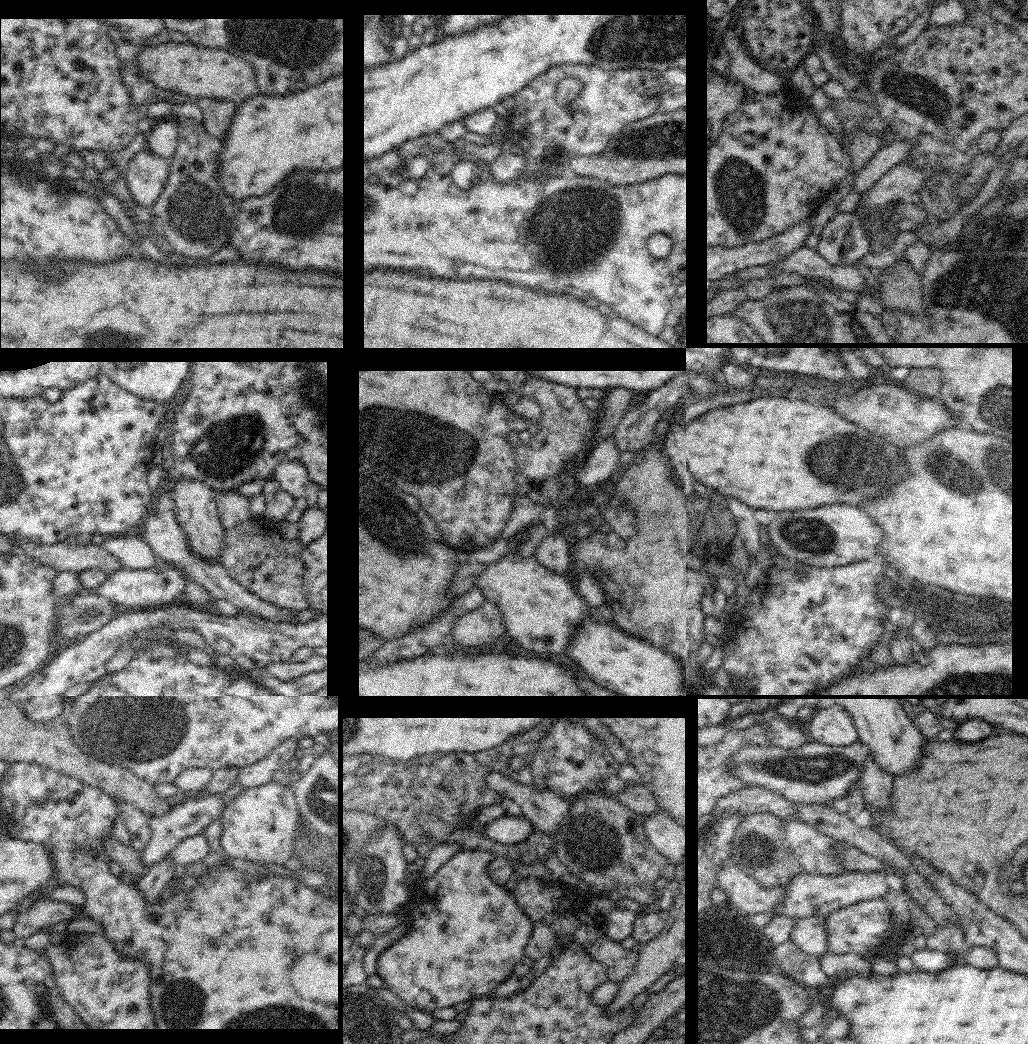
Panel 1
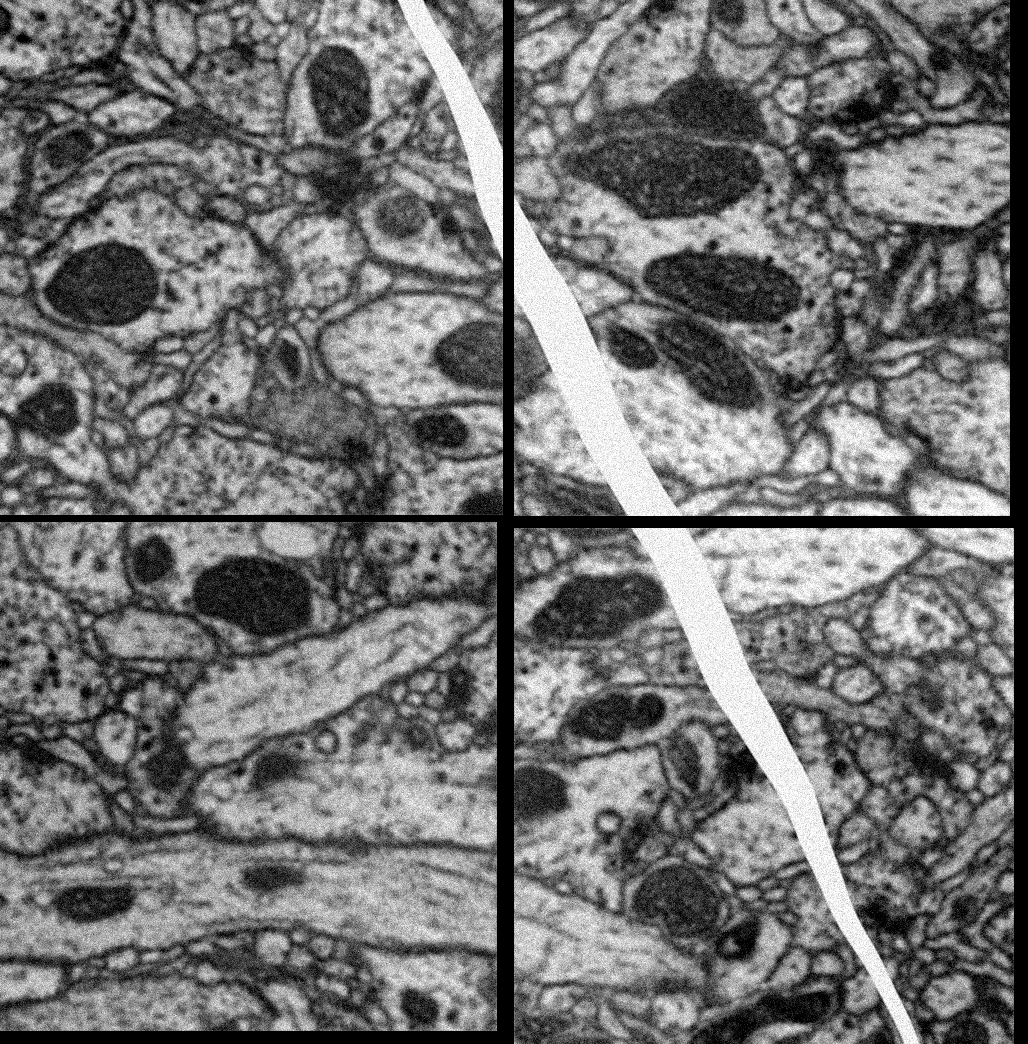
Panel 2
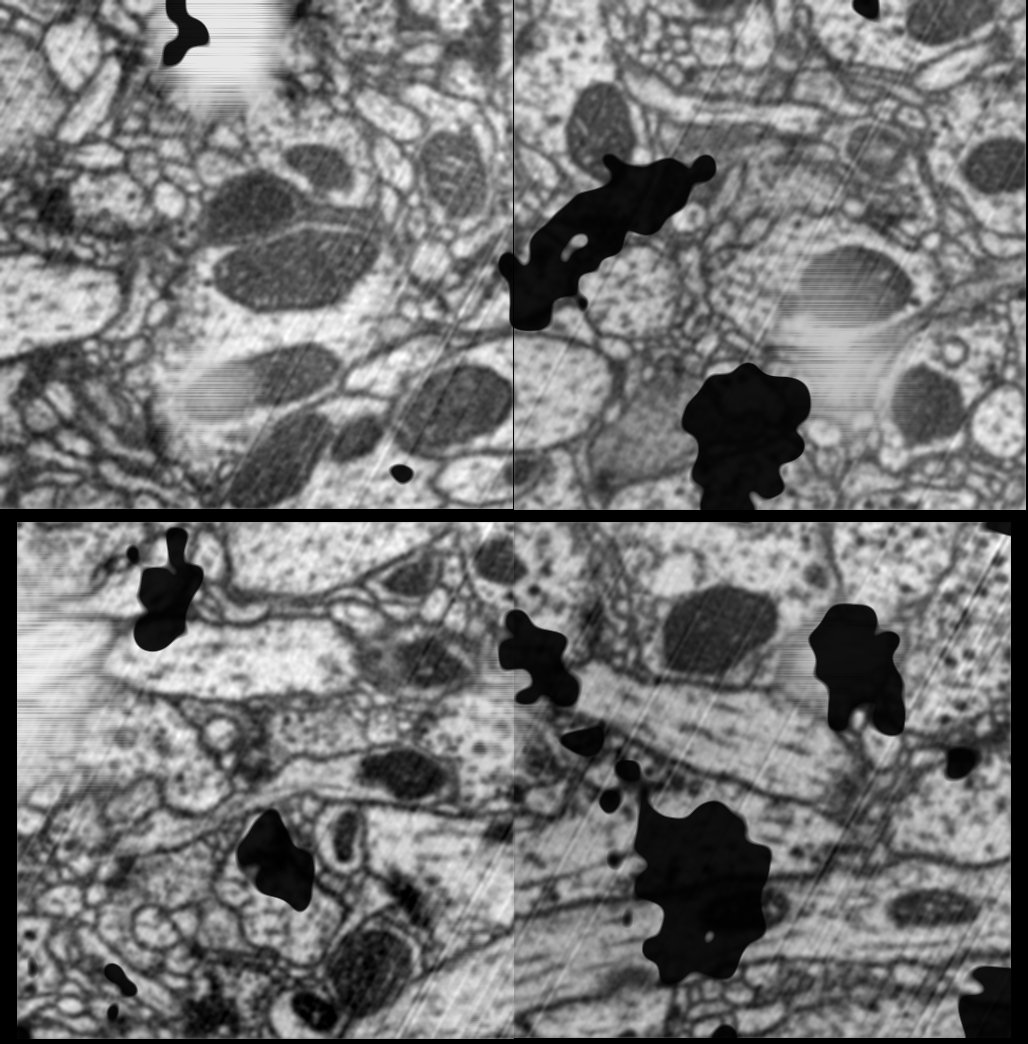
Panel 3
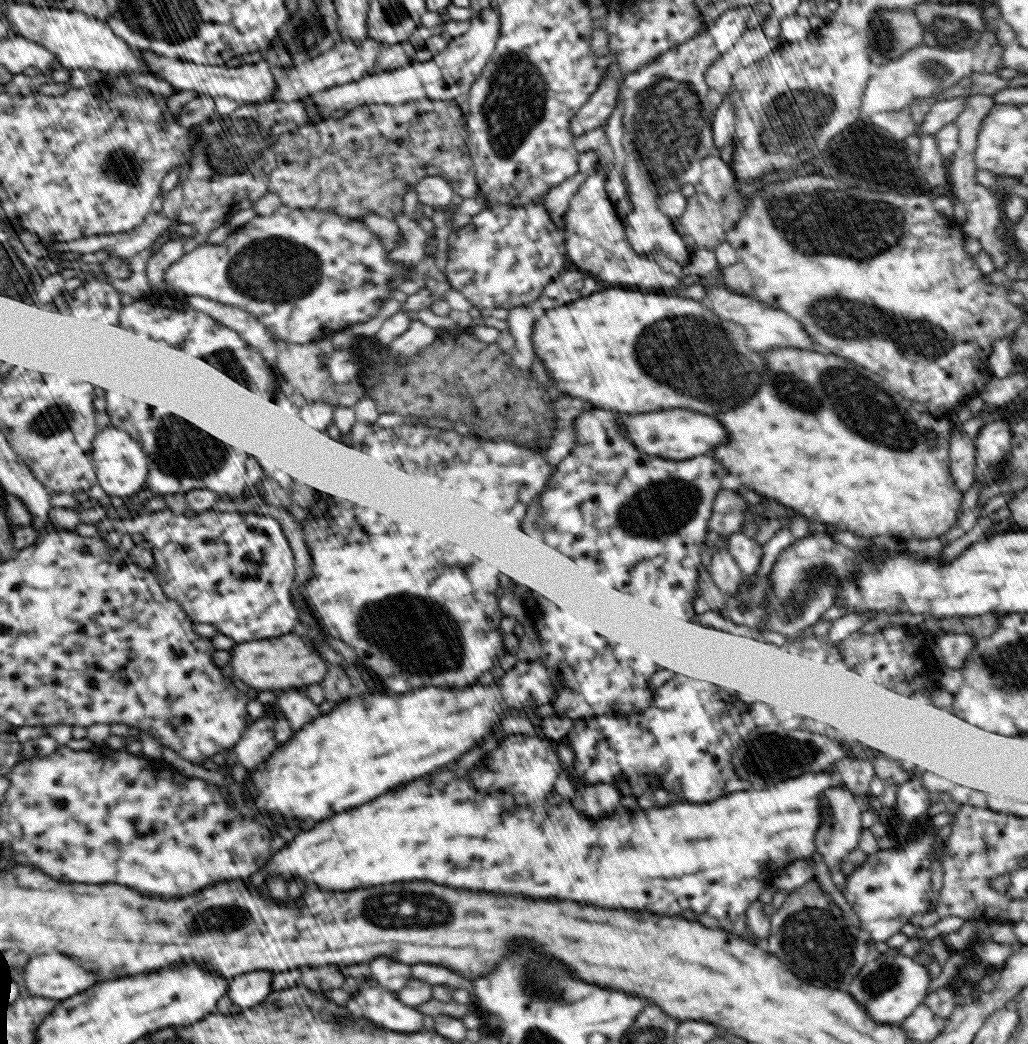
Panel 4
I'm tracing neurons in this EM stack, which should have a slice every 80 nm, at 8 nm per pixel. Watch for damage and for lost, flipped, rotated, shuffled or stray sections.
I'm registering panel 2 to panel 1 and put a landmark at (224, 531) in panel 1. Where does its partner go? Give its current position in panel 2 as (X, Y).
(202, 57)

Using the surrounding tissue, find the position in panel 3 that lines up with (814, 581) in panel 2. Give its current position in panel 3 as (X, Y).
(234, 678)

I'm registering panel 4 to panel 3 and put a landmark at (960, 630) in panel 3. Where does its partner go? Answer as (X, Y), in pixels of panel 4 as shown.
(167, 650)

